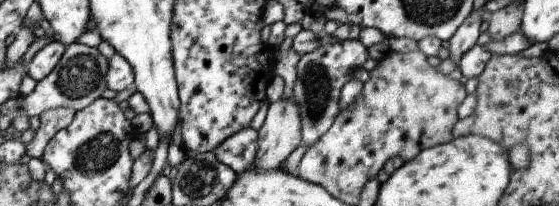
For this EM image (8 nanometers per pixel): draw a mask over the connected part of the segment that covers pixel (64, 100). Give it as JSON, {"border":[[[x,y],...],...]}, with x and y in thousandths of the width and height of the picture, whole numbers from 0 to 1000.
{"border":[[[129,204],[116,223],[111,272],[102,291],[100,320],[79,374],[64,398],[61,437],[41,466],[34,519],[45,544],[43,558],[63,583],[72,544],[89,524],[131,524],[147,534],[154,510],[168,495],[188,417],[188,350],[193,286],[182,272],[172,228],[157,228],[143,209]]]}

